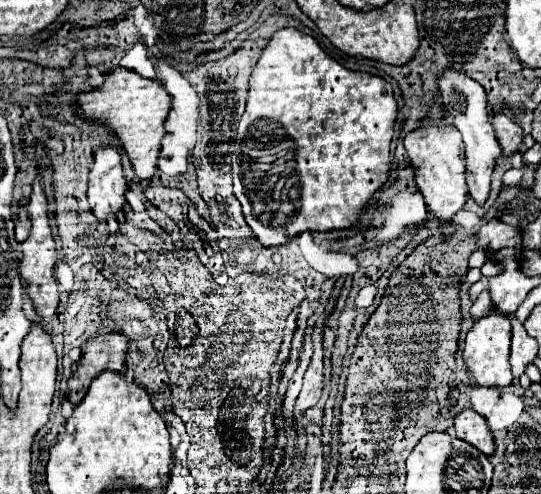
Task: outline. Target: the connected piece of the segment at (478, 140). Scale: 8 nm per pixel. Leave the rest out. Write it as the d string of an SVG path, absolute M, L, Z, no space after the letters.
M444 68L444 72L438 78L438 90L442 98L442 106L450 112L452 124L462 132L464 148L466 148L466 182L468 192L476 200L476 204L484 204L490 192L490 176L494 170L494 160L500 156L502 148L494 136L494 128L488 120L488 100L486 90L472 78L468 78L466 72Z

